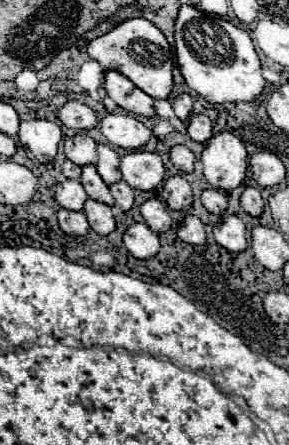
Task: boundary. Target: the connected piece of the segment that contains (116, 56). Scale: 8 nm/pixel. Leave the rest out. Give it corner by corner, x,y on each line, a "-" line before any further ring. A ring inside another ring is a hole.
145,18
125,20
109,34
89,42
87,52
93,60
97,60
103,66
103,70
121,72
145,94
153,98
169,98
173,90
173,52
167,38
149,20

